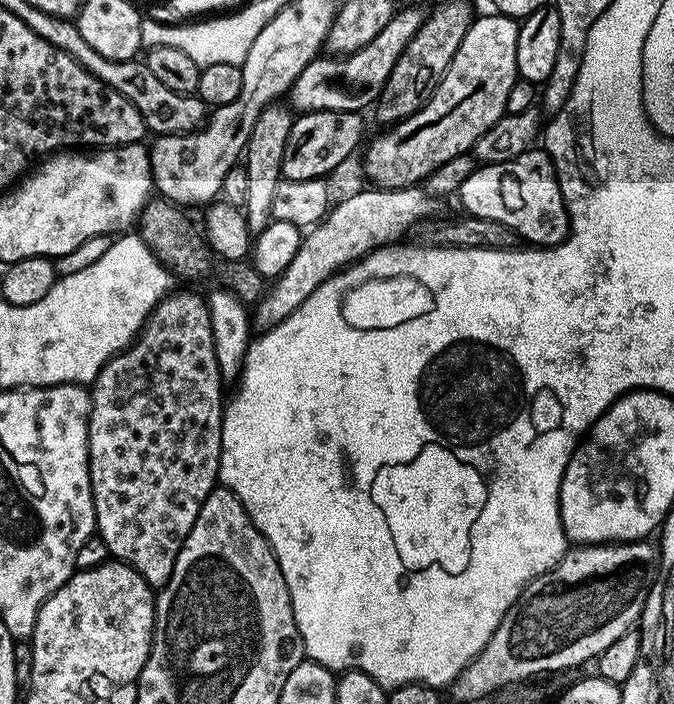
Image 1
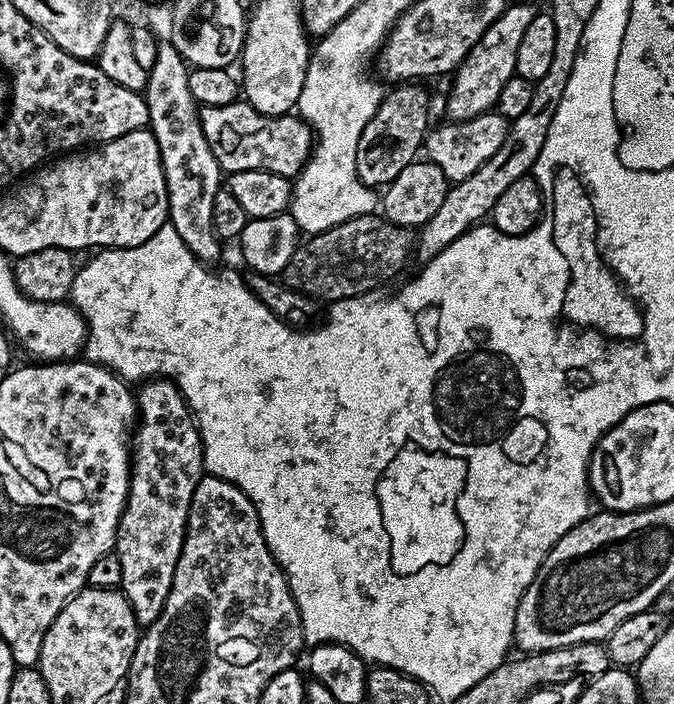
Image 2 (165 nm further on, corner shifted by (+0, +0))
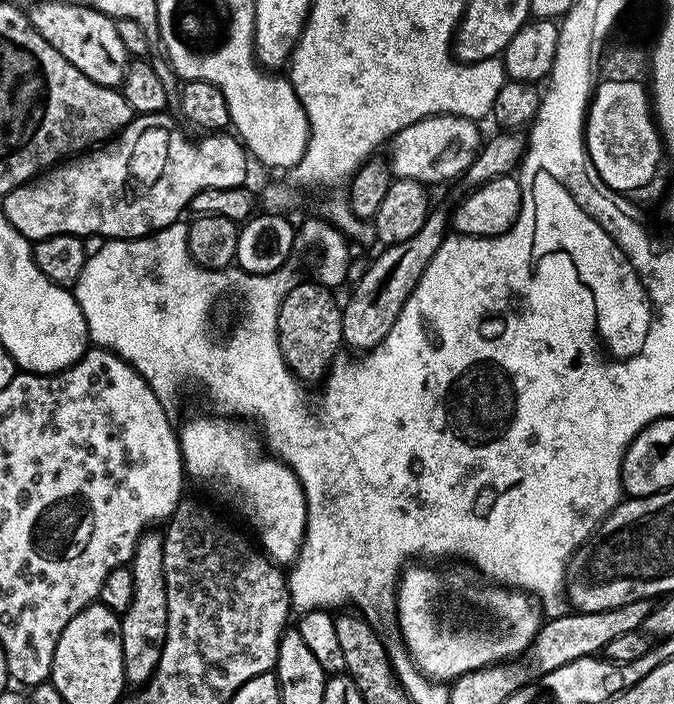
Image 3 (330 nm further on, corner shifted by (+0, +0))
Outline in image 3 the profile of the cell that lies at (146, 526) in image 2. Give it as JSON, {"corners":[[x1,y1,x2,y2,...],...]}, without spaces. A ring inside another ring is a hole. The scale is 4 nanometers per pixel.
{"corners":[[149,530,136,543,136,549,130,561,134,574,134,598,130,600,128,609,120,616,124,678,129,685,147,684,162,658,162,646,166,646,168,599,166,598,166,570,162,566,163,557,163,535,159,531]]}

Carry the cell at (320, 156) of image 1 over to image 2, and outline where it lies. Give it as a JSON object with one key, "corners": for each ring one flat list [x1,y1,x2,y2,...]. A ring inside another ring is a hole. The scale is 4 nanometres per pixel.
{"corners":[[241,98,230,106,200,108,202,134,218,162,221,173,262,170,289,178,299,176,314,147,312,127,299,115,264,116]]}

